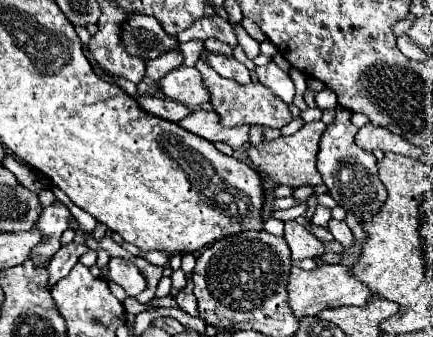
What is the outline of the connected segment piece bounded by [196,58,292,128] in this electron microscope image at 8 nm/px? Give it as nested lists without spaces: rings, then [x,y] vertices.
[[[200,58],[196,62],[196,68],[200,70],[200,74],[204,78],[204,84],[206,84],[206,88],[212,94],[210,102],[214,104],[214,110],[220,114],[224,126],[238,126],[238,124],[252,124],[252,126],[256,126],[258,124],[258,126],[282,128],[284,124],[288,124],[292,120],[288,104],[284,104],[278,96],[274,96],[266,86],[252,84],[252,82],[242,86],[242,84],[236,84],[232,80],[226,80],[220,74],[216,74],[210,68],[208,60],[204,60],[204,58]]]

